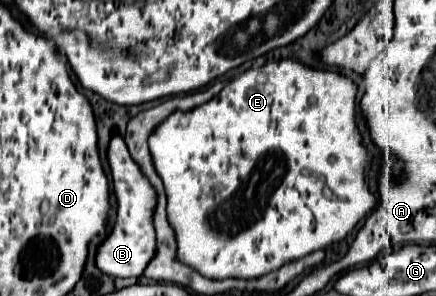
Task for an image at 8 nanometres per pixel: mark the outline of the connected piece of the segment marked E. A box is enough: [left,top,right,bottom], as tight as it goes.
[149,60,377,280]

